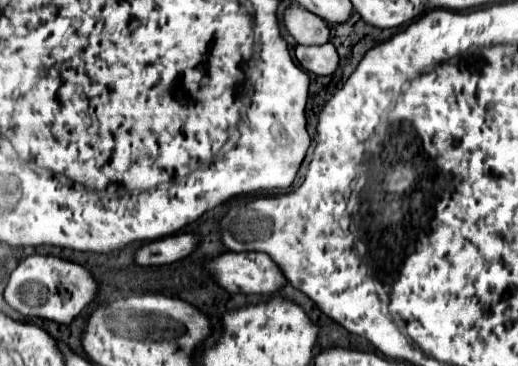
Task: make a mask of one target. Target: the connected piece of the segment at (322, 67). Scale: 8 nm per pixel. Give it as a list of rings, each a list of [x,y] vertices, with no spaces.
[[[325,43],[321,47],[305,47],[297,45],[295,55],[303,69],[315,75],[333,75],[339,67],[339,53],[333,43]]]

